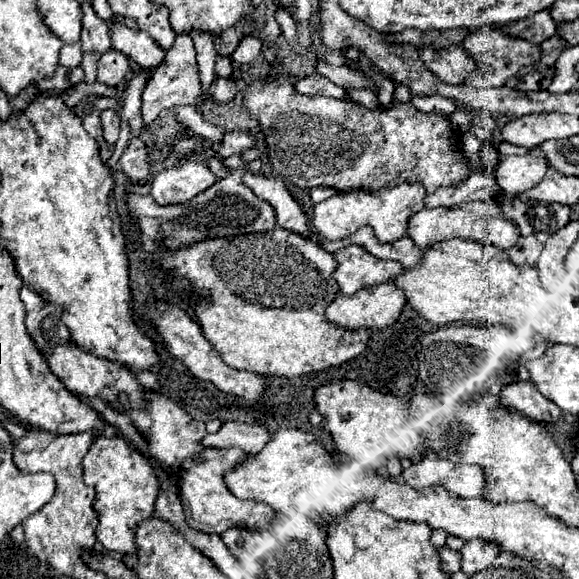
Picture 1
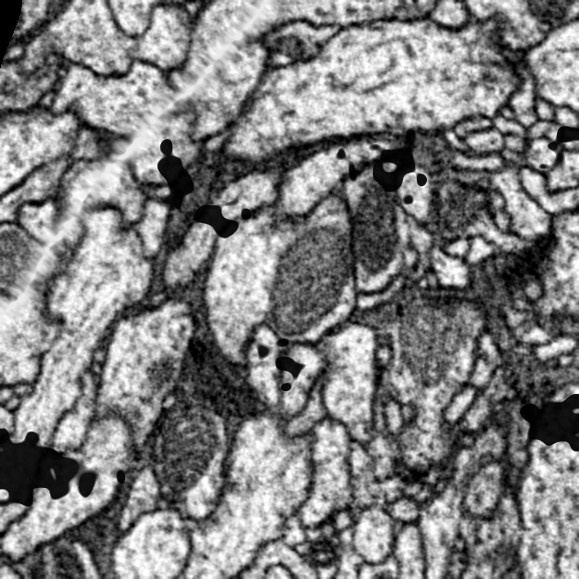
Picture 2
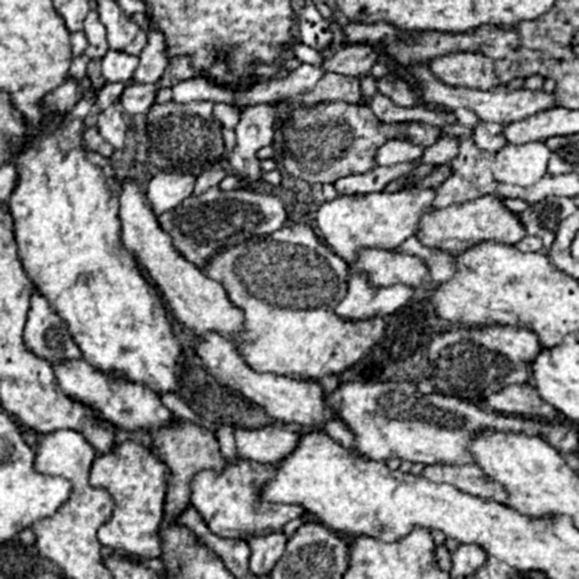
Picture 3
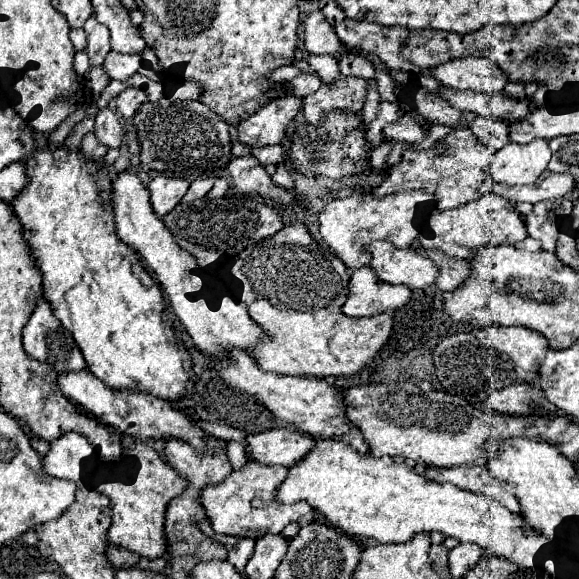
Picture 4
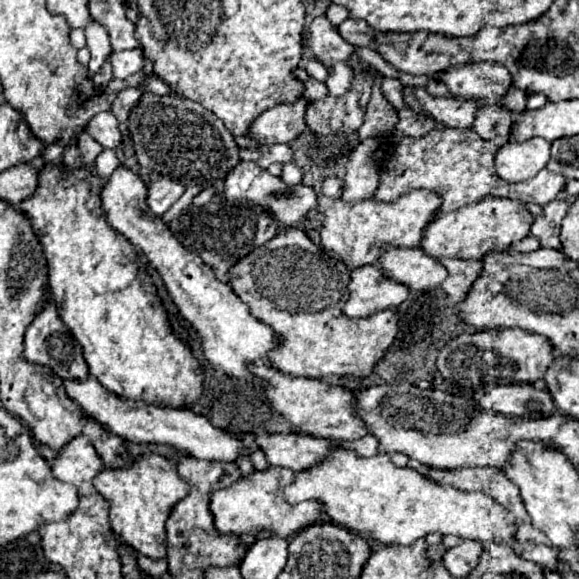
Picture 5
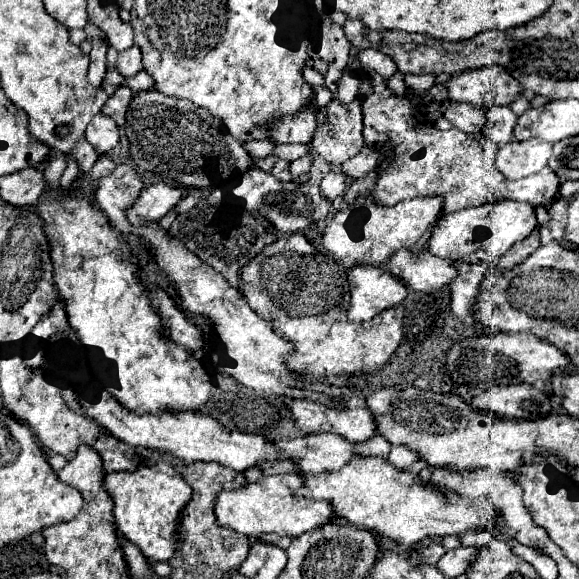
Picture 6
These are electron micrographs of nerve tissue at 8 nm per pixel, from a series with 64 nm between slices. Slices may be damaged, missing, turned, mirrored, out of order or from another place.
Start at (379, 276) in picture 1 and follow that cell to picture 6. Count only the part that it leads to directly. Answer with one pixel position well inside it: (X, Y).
(422, 271)

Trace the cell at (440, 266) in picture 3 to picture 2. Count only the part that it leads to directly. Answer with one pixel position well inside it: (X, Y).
(312, 412)

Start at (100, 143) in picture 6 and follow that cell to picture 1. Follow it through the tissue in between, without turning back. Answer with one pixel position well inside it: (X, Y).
(110, 120)

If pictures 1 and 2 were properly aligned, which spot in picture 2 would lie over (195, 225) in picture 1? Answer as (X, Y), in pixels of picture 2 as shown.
(374, 208)

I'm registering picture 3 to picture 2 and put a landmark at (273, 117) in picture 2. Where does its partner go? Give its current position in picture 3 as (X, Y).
(126, 337)

